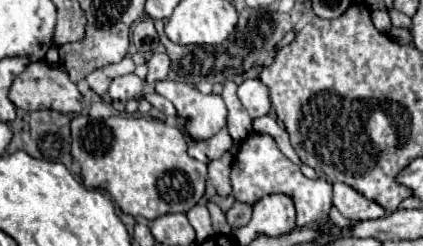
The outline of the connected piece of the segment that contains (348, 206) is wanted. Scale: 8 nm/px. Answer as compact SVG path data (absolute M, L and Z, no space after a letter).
M334 183L334 205L350 221L378 219L386 215L386 211L376 201L366 199L346 183Z

